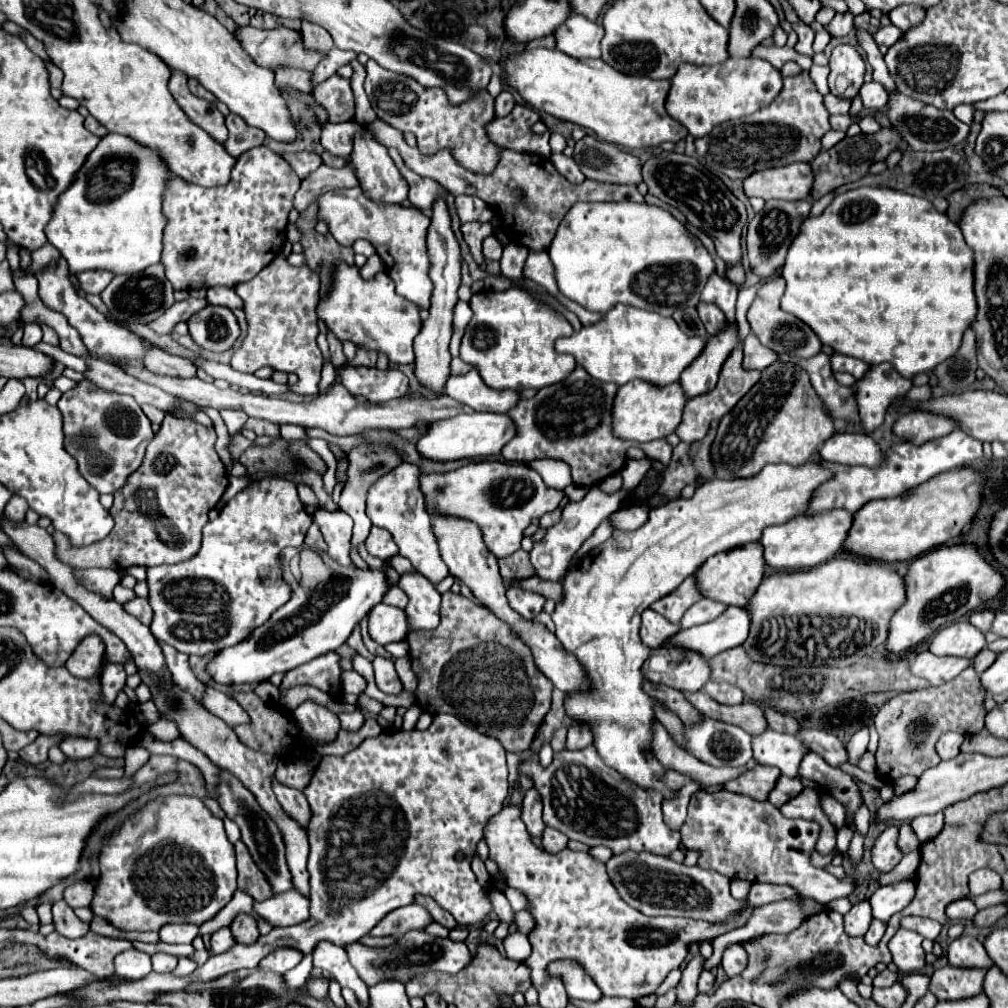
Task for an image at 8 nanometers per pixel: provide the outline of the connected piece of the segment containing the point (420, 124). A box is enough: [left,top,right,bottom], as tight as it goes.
[365,59,501,173]

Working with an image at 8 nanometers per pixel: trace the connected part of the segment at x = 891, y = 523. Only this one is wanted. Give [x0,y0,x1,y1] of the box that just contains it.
[843,469,983,563]

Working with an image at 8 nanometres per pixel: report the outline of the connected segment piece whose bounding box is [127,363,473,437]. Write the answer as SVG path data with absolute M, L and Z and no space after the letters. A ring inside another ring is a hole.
M129 363L127 373L151 383L171 395L177 395L181 399L187 401L195 401L201 407L213 407L213 409L241 409L245 411L249 417L253 419L267 419L271 423L277 425L285 425L285 423L293 423L299 427L319 427L325 429L331 435L357 435L363 433L367 429L403 429L403 427L411 427L417 421L439 421L439 419L449 419L455 417L459 411L461 413L473 413L473 409L469 409L467 405L461 405L459 401L453 401L449 395L441 395L441 397L423 397L423 399L397 399L397 401L385 401L381 405L373 405L373 403L357 403L351 393L341 385L341 383L333 383L329 385L325 391L321 391L313 401L303 401L303 403L289 403L277 397L267 397L267 395L253 395L251 391L221 391L217 389L213 383L205 383L199 377L191 377L191 379L173 379L173 377L161 377L161 375L153 375L145 369L145 365L139 363Z

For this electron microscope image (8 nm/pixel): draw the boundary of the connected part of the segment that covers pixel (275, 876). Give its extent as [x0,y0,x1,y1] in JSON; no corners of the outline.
[217,769,293,893]

